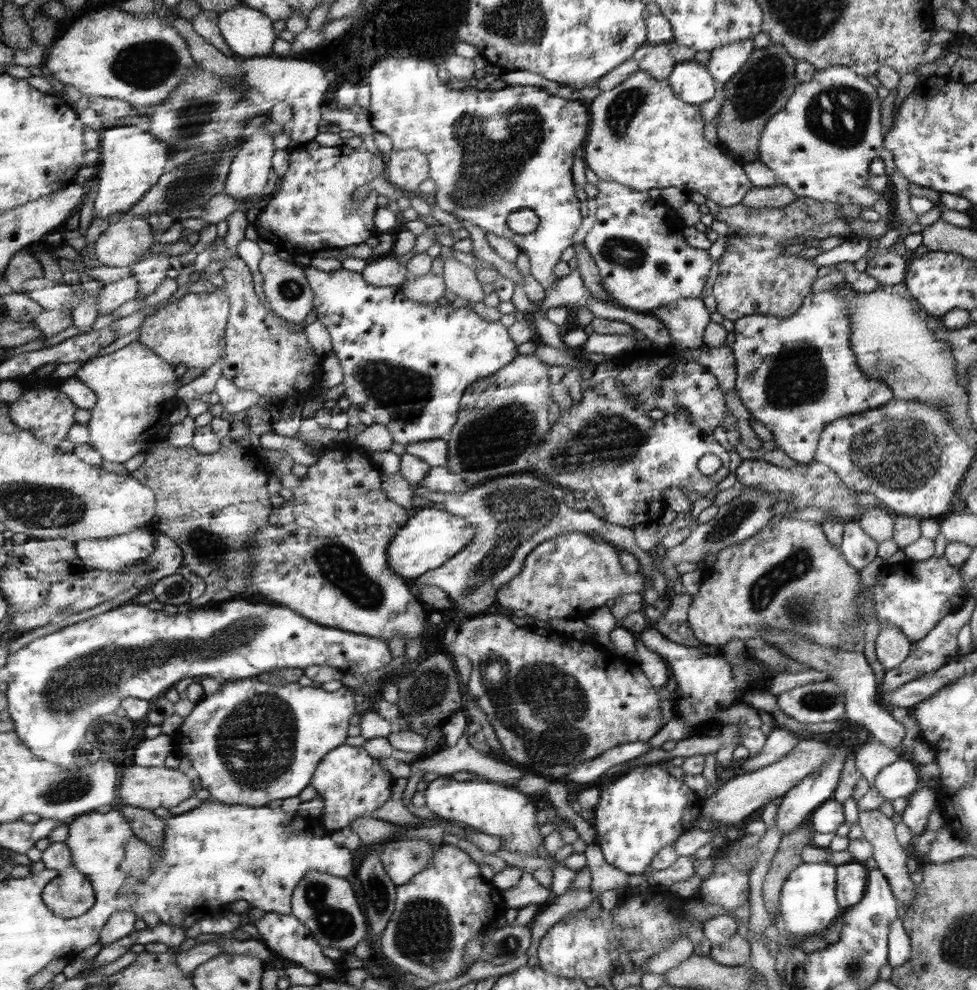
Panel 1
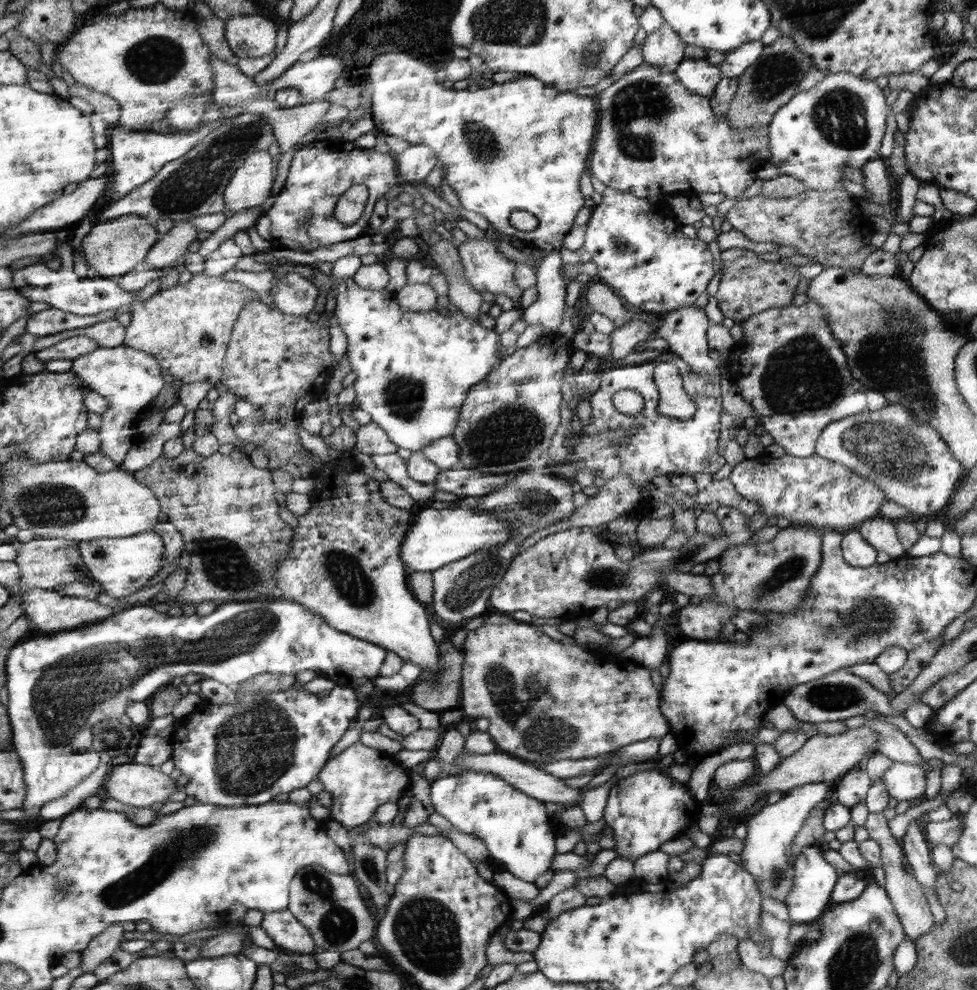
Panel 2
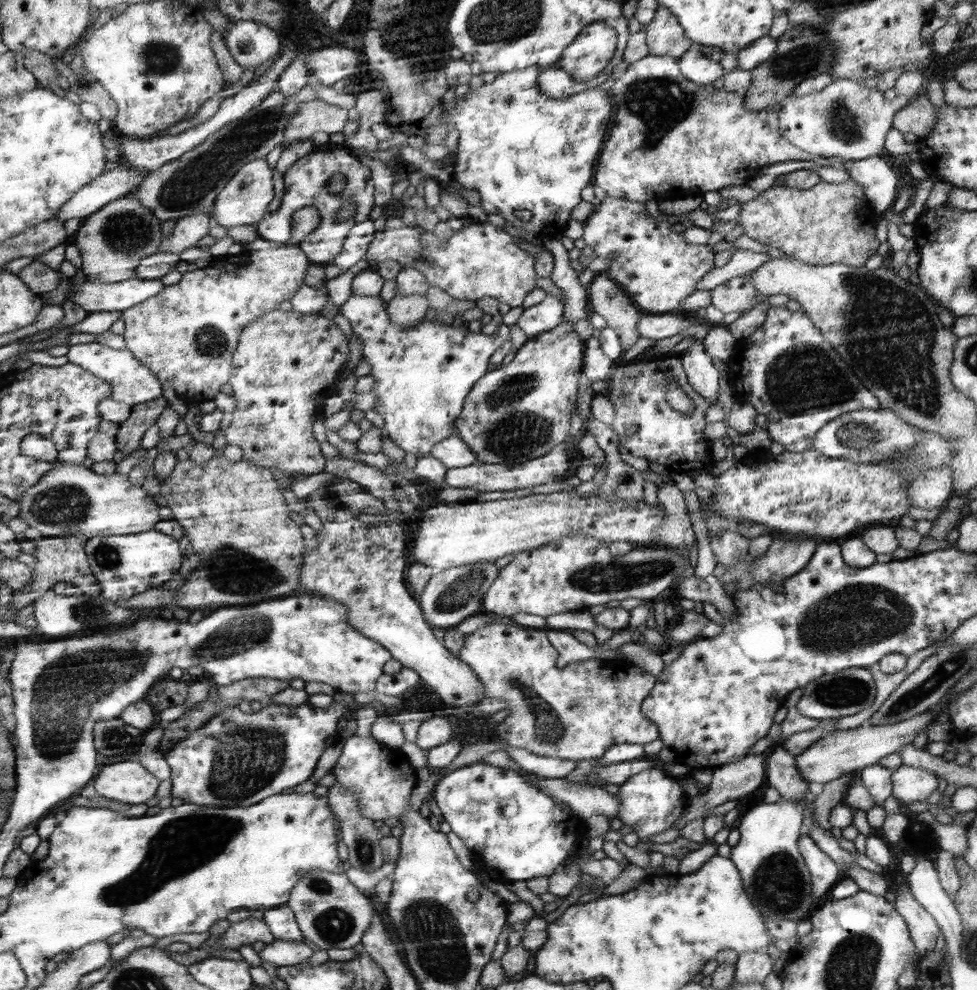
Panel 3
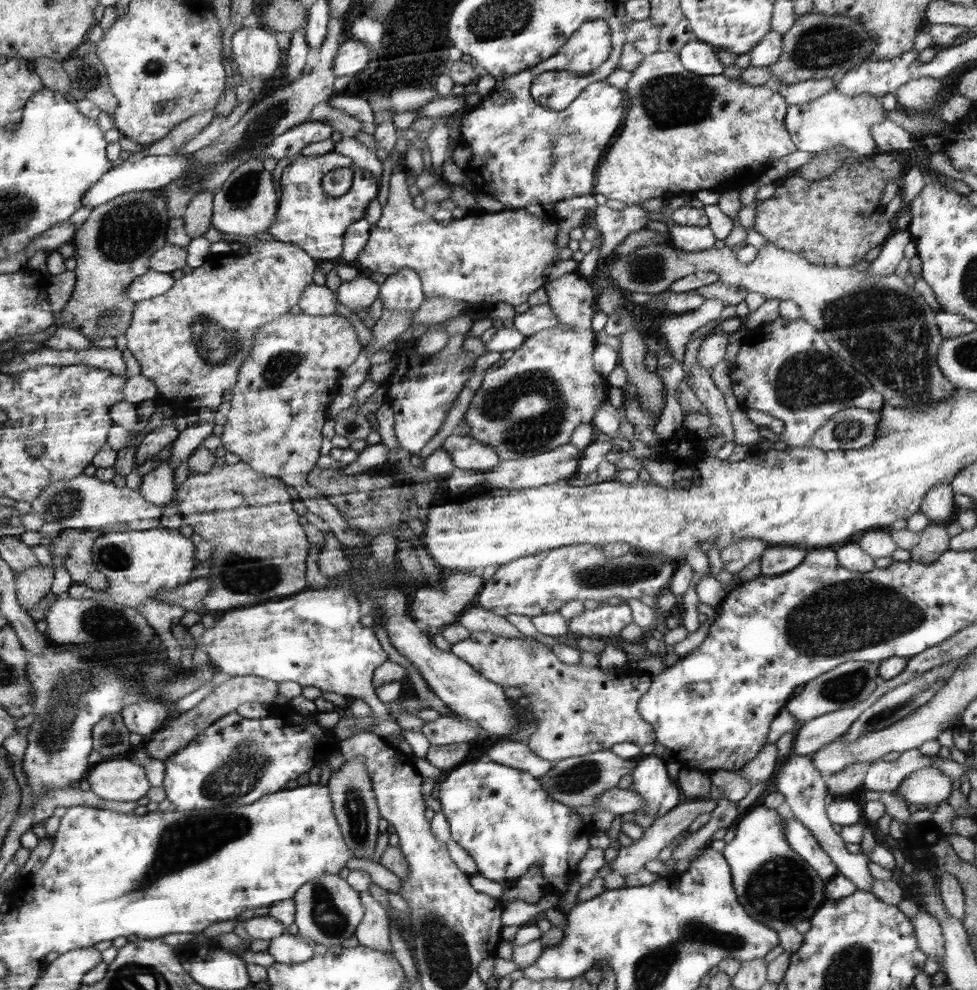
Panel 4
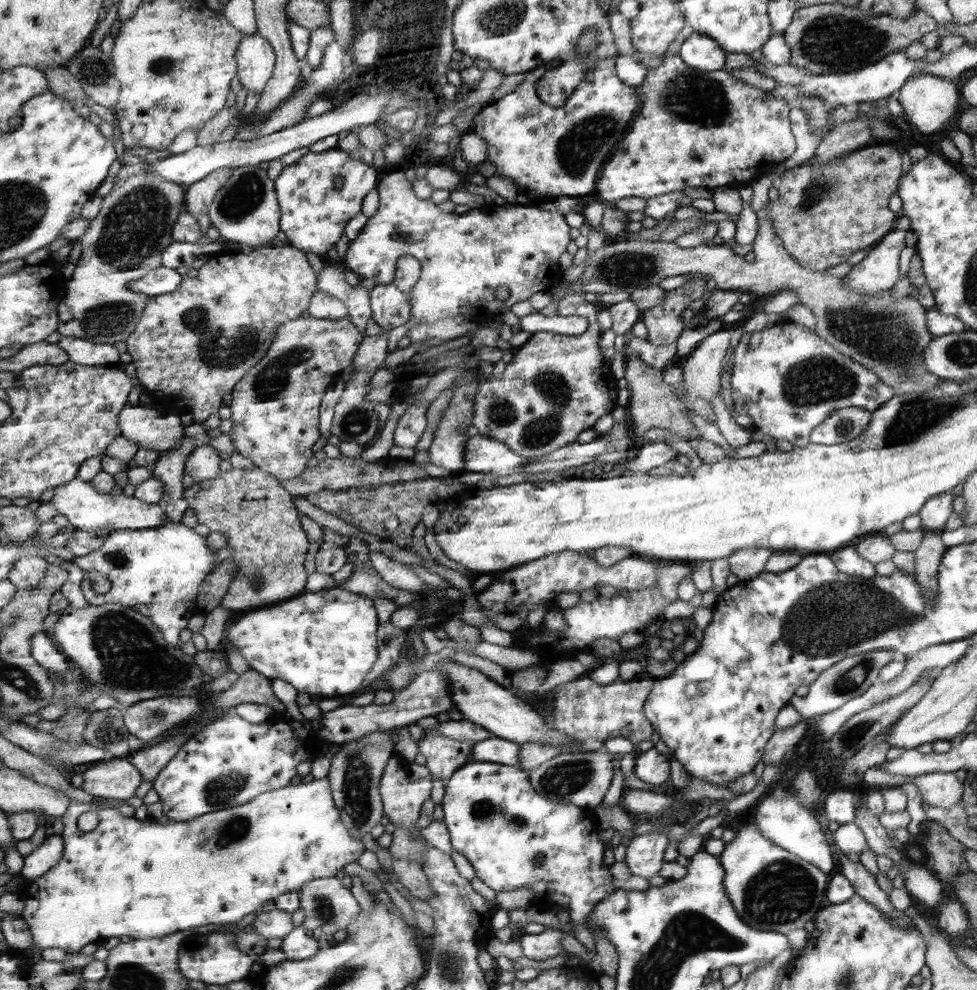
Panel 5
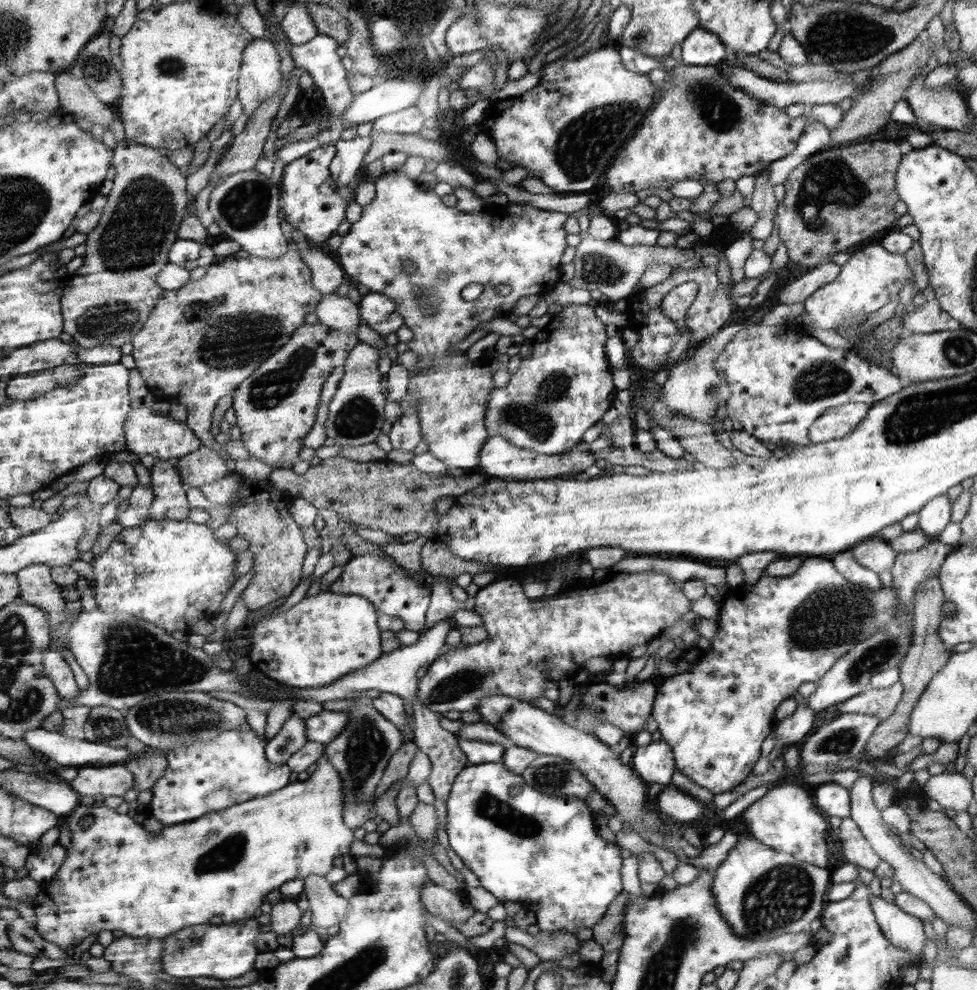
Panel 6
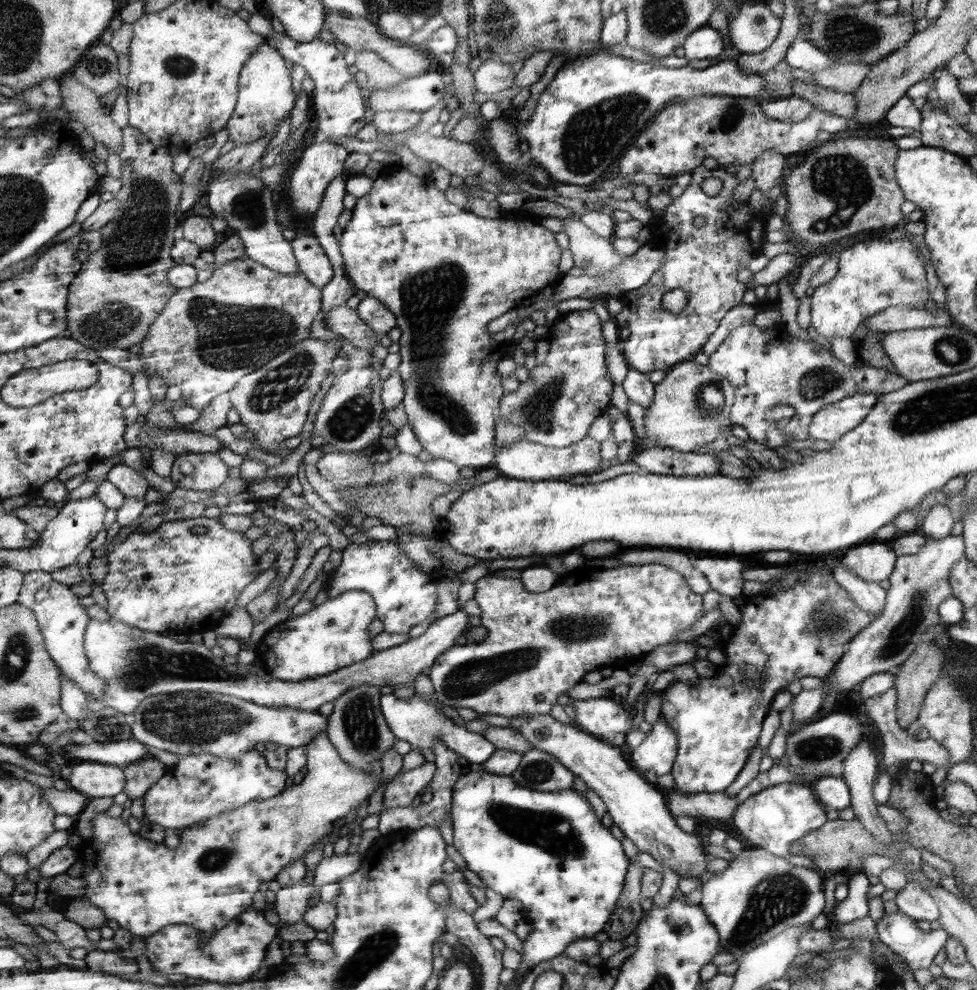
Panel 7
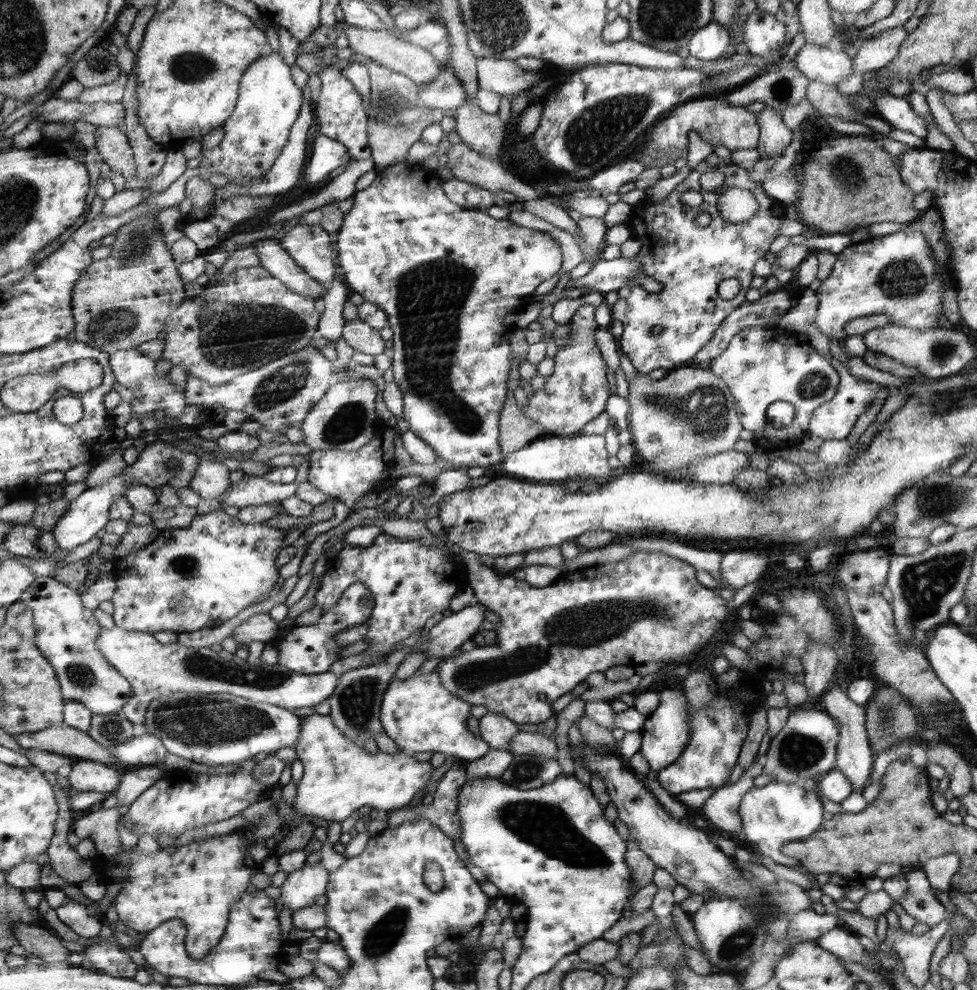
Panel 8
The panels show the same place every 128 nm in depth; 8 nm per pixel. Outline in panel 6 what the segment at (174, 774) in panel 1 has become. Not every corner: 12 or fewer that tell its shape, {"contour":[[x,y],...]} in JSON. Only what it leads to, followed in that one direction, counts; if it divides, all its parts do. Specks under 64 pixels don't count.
{"contour":[[125,765],[85,766],[68,784],[79,796],[122,797],[136,786]]}

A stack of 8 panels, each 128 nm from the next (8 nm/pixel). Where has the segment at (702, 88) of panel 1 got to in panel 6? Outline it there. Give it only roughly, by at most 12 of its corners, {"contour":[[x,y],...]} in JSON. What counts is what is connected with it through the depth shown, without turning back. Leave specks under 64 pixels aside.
{"contour":[[698,26],[679,47],[688,65],[718,67],[727,48]]}

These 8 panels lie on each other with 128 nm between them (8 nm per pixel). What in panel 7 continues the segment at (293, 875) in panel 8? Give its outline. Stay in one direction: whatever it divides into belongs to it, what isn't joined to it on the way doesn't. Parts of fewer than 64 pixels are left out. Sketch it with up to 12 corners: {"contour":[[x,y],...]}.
{"contour":[[304,878],[275,892],[282,926],[303,920],[315,888]]}

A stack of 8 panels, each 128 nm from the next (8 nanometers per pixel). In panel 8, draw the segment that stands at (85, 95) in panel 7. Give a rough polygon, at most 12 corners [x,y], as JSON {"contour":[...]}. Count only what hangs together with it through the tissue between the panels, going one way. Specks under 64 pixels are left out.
{"contour":[[97,126],[96,144],[112,173],[136,177],[136,161],[121,127]]}

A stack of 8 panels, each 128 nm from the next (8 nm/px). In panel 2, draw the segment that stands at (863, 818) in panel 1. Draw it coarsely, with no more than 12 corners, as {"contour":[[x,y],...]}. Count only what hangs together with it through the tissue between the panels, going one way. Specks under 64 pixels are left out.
{"contour":[[882,813],[864,828],[880,845],[884,884],[908,939],[935,926],[928,899]]}

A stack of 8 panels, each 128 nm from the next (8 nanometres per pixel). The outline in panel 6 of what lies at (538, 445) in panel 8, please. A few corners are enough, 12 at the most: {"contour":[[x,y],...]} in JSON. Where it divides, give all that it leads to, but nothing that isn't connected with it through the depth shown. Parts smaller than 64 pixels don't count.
{"contour":[[490,437],[475,471],[490,478],[550,478],[596,462],[582,440],[546,456]]}

